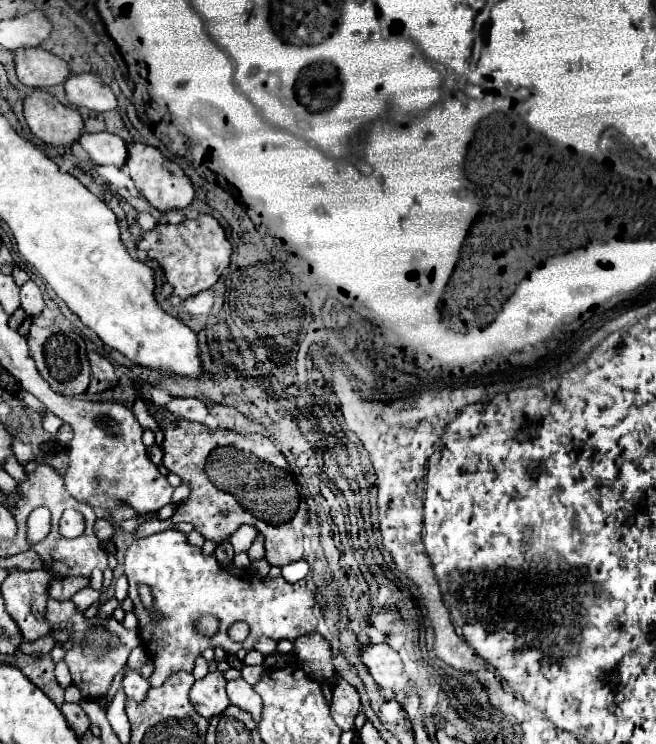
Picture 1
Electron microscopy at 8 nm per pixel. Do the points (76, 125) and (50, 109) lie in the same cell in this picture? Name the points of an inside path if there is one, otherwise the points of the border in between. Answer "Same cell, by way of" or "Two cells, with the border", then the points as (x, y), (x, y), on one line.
Same cell, by way of (61, 120)

